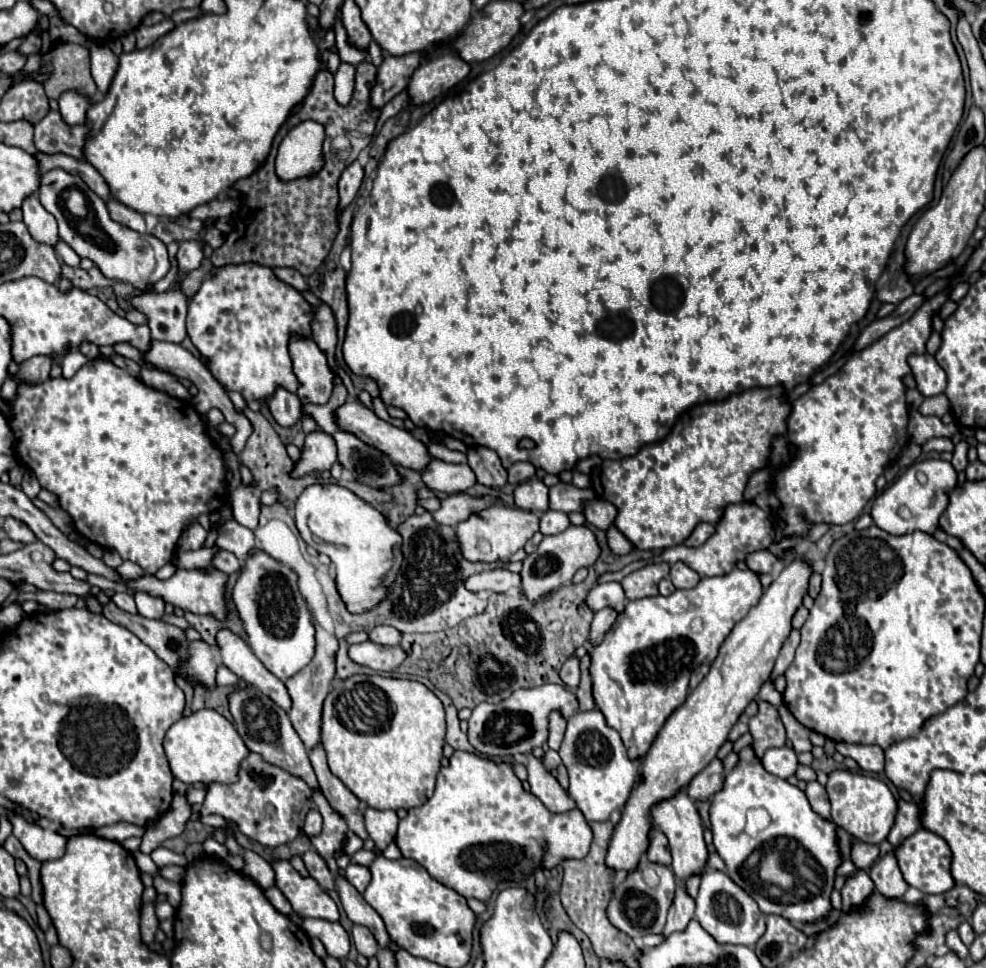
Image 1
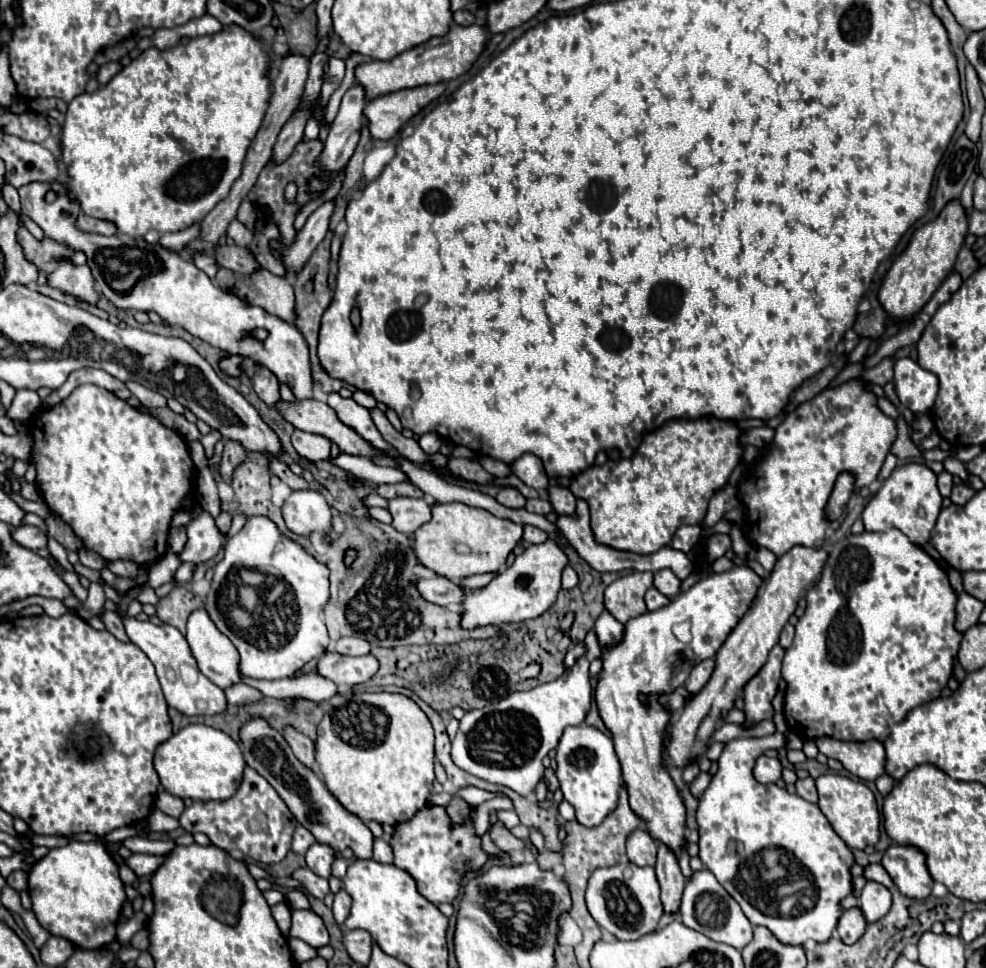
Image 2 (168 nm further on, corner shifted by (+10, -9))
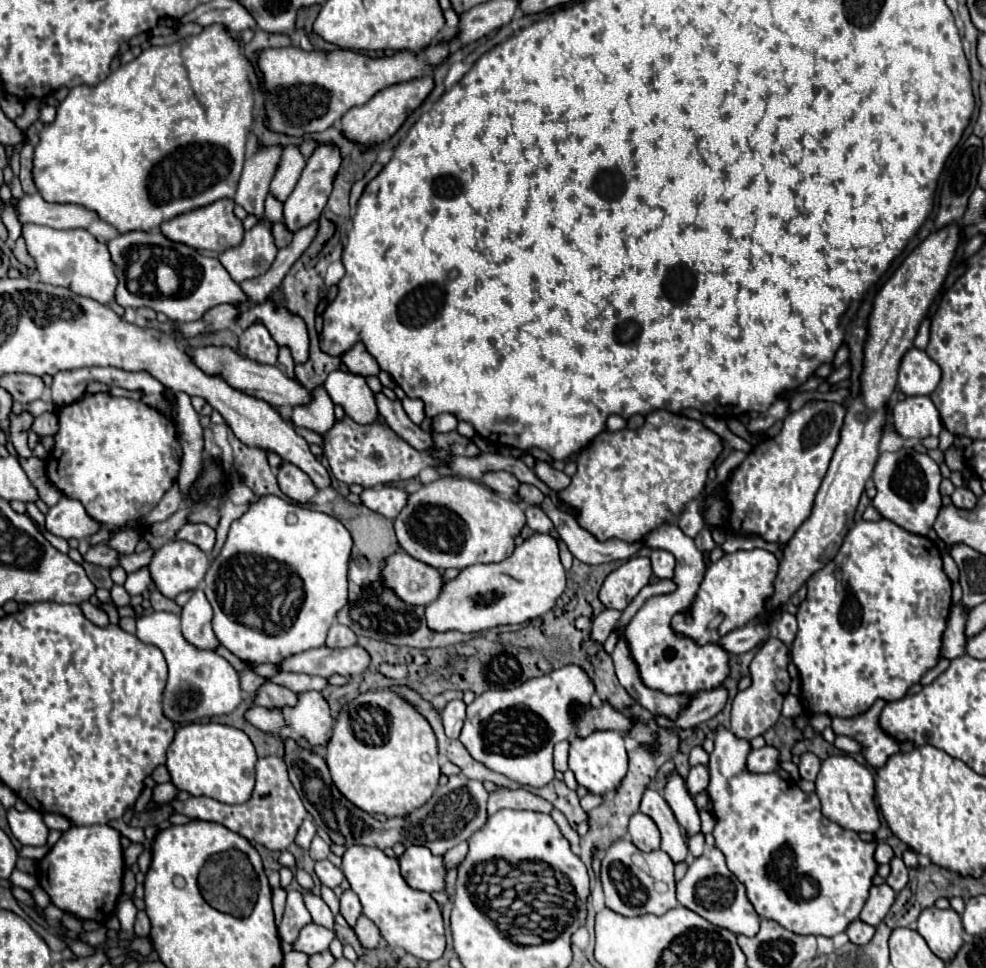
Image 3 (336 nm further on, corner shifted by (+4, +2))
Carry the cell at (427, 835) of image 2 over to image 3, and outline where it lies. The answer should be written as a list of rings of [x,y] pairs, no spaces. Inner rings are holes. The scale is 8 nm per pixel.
[[[415,845],[405,849],[405,853],[399,857],[399,865],[403,879],[413,889],[427,893],[445,891],[447,867],[443,863],[443,855],[435,857],[427,847]]]

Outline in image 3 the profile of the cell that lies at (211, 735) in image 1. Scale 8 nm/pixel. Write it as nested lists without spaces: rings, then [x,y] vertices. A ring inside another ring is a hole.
[[[189,723],[175,733],[167,749],[167,769],[179,791],[207,795],[221,803],[245,803],[255,785],[255,747],[251,739],[235,727],[221,723]]]

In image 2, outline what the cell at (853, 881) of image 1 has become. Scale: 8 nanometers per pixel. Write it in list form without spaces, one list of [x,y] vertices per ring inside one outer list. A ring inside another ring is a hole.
[[[851,908],[851,910],[845,910],[841,920],[839,920],[839,938],[845,942],[845,944],[855,944],[863,934],[865,934],[865,918],[861,914],[859,908]]]

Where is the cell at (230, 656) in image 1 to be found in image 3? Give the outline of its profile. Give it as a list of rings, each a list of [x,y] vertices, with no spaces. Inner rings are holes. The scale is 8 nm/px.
[[[197,589],[183,607],[181,631],[187,643],[197,649],[215,651],[219,647],[219,639],[213,633],[213,609],[201,589]]]

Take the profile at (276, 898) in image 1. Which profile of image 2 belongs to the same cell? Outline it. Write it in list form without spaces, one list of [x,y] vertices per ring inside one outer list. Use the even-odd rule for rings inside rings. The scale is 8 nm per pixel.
[[[279,902],[271,908],[273,918],[281,930],[281,934],[287,938],[289,936],[289,928],[291,928],[291,908],[287,906],[287,902]]]

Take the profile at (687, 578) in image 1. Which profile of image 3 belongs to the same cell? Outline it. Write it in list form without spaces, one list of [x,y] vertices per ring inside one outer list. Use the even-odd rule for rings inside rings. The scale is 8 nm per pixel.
[[[653,551],[651,553],[651,565],[653,573],[659,579],[673,579],[675,575],[675,557],[667,551]]]

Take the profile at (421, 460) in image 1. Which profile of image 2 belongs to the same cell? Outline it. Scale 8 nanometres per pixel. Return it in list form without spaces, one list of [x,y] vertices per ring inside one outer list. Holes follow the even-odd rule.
[[[313,398],[295,400],[295,402],[279,400],[275,408],[295,428],[329,438],[341,448],[341,452],[367,456],[367,458],[377,454],[377,450],[369,442],[365,442],[361,436],[357,436],[349,426],[345,426],[333,412],[333,408],[329,408],[325,402],[317,402]]]

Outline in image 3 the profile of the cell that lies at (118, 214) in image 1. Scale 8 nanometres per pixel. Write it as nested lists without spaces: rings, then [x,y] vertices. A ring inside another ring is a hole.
[[[39,193],[25,195],[19,201],[17,217],[21,223],[47,225],[53,229],[89,229],[91,223],[99,221],[97,213],[73,203],[49,203]]]

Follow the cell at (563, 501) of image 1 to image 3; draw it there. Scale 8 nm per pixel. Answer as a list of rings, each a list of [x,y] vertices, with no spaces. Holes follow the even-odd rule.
[[[521,485],[517,495],[523,499],[523,505],[541,505],[545,499],[545,495],[533,485]]]

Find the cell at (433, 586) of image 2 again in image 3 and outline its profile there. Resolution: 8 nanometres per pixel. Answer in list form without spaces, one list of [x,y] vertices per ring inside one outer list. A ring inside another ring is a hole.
[[[399,551],[387,559],[383,585],[395,589],[395,593],[409,605],[429,605],[439,597],[445,577],[439,569]]]

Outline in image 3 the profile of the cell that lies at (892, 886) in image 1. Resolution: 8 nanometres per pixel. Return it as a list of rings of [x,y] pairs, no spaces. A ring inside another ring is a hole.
[[[887,883],[873,885],[869,889],[869,897],[867,897],[867,901],[865,901],[863,909],[861,909],[859,919],[873,925],[873,927],[879,925],[879,921],[883,921],[883,917],[891,909],[893,901],[895,901],[895,891]]]

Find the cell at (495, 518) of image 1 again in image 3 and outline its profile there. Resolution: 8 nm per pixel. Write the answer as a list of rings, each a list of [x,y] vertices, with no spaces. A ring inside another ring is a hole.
[[[449,475],[439,477],[431,485],[421,485],[409,495],[407,505],[395,519],[395,533],[411,557],[437,569],[465,569],[477,563],[507,559],[515,549],[515,537],[523,525],[525,511],[521,505],[481,483]]]

